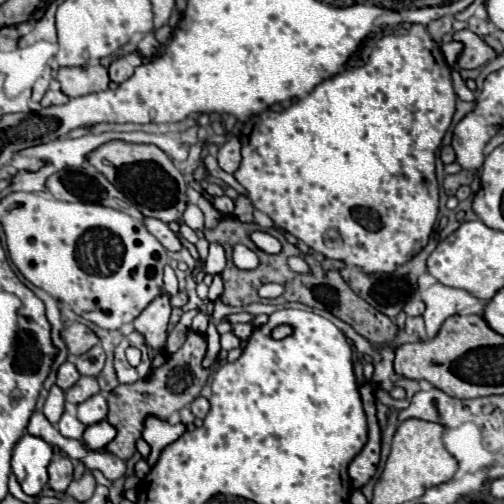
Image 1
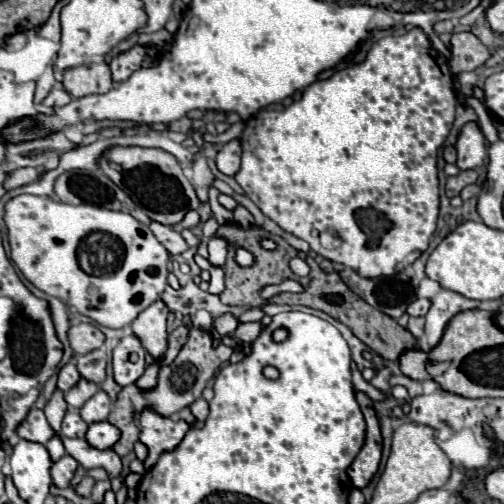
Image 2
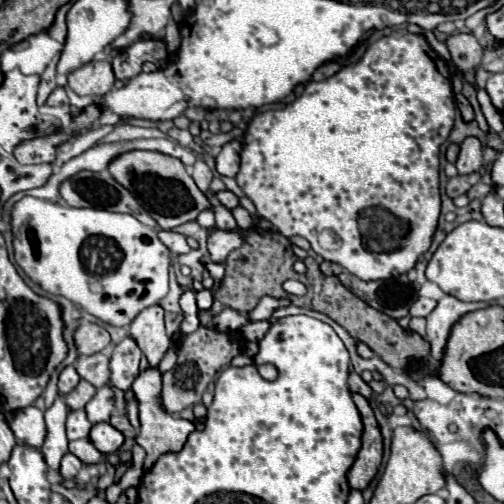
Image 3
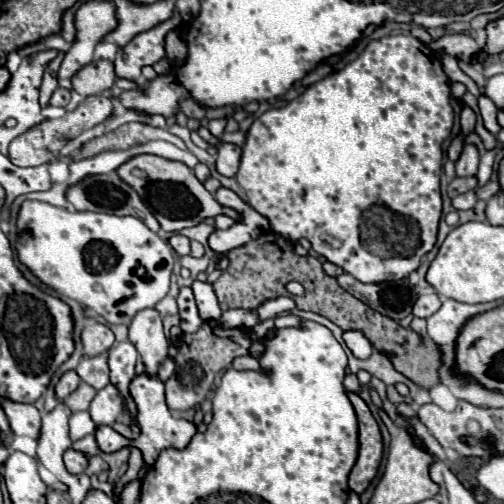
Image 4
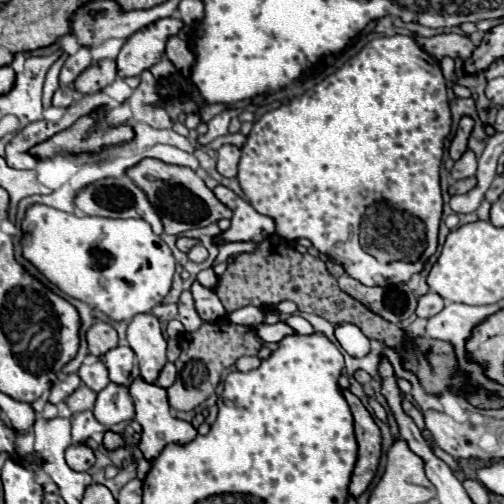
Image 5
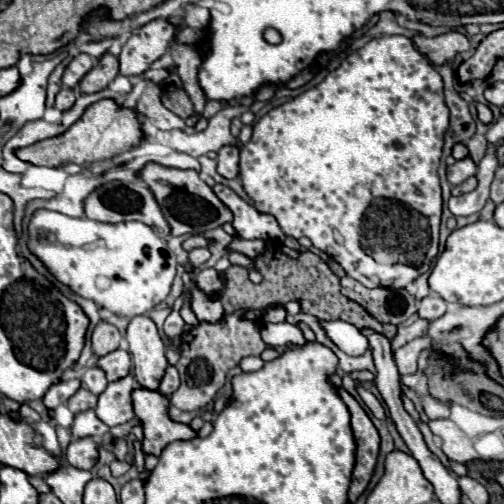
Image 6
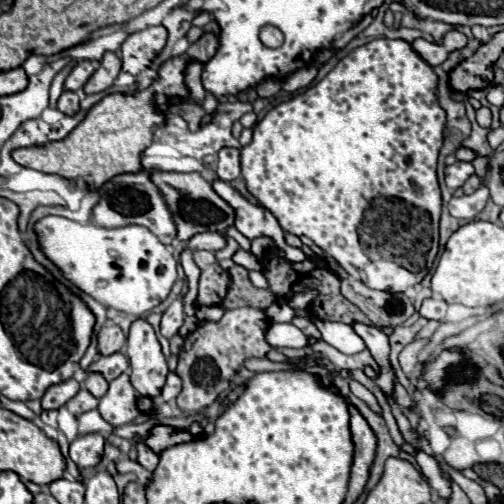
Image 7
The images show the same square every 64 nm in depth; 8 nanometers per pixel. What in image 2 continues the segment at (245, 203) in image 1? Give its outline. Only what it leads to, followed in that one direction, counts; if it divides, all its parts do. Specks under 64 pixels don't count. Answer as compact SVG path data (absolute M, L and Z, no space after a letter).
M238 206L233 211L234 220L242 226L242 228L250 228L252 224L254 224L254 218L252 218L252 214L244 208L244 206Z

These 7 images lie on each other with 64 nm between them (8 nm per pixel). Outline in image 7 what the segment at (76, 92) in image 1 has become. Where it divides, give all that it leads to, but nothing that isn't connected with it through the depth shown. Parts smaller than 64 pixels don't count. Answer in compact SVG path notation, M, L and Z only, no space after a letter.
M106 52L104 58L100 60L98 70L84 84L84 92L86 94L96 94L96 92L102 92L102 90L110 88L112 82L116 80L116 76L120 74L120 66L122 66L120 58L114 52Z

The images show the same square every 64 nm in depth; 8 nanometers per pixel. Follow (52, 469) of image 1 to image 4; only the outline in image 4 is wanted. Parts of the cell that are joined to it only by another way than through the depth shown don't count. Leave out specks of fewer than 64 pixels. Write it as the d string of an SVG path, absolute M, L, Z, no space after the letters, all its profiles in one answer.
M66 450L64 454L64 466L70 474L82 474L88 466L88 458L82 454L82 452L76 452L76 450Z

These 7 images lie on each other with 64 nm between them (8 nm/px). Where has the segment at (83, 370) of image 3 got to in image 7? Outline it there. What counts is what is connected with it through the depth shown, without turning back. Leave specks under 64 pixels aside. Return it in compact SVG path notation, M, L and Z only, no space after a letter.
M88 372L86 380L84 380L84 386L86 386L88 392L94 394L96 398L102 398L104 392L108 390L108 382L106 382L106 378L104 378L100 372Z

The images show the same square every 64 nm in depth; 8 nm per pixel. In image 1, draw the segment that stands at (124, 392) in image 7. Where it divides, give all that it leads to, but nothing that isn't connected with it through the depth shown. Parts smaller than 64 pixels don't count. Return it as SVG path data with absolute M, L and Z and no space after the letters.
M96 394L96 396L88 398L86 402L78 404L78 420L86 426L102 422L106 418L106 414L108 414L108 404L102 394Z

